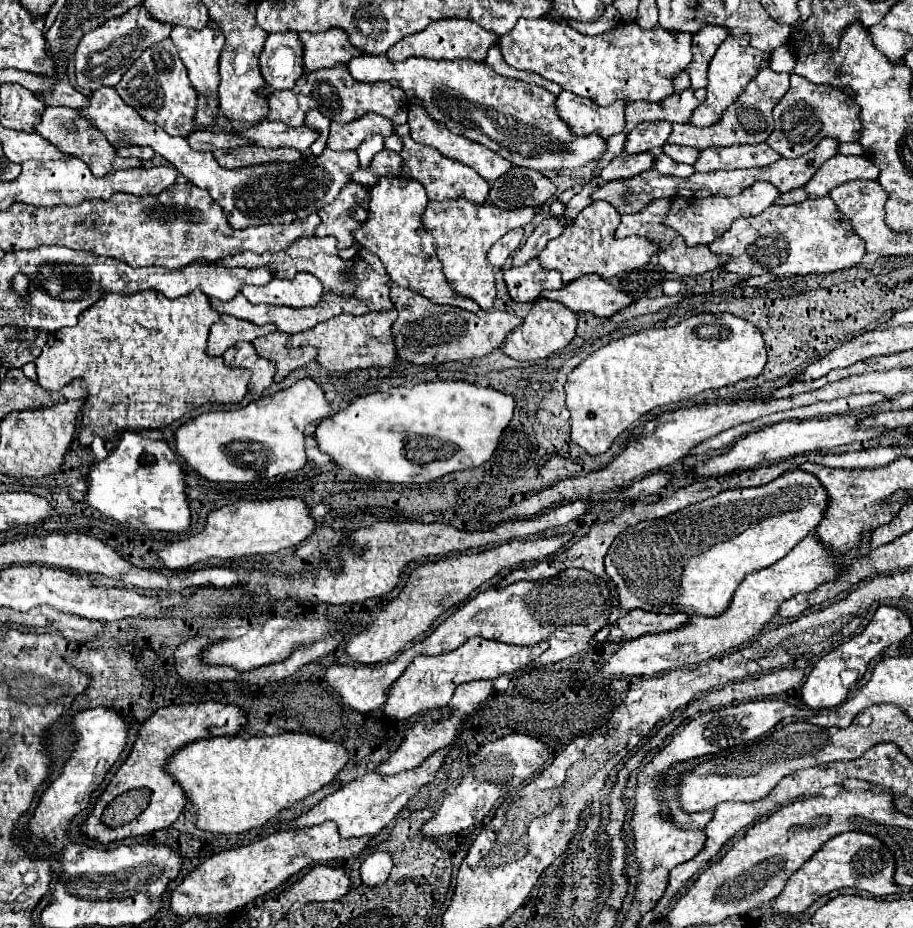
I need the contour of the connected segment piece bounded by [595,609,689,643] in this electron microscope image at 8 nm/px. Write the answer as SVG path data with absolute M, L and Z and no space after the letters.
M629 611L619 619L619 625L607 625L603 627L597 635L595 641L605 643L605 641L631 641L639 635L649 635L649 633L663 633L663 631L673 631L683 627L687 623L689 615L685 613L673 613L673 615L657 615L657 613L647 613L647 611Z

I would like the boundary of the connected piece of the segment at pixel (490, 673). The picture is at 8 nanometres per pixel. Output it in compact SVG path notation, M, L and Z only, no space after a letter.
M471 637L467 643L463 643L459 649L447 655L415 657L415 661L391 687L391 695L383 705L383 713L391 719L409 719L413 715L427 713L431 709L441 709L451 701L457 685L477 679L495 679L499 675L523 669L527 663L535 661L547 647L549 647L547 641L541 641L539 645L531 647L519 647L519 645L505 645L499 641L487 641L483 637Z

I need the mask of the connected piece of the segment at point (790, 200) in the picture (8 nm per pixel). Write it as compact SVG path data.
M835 155L829 161L825 161L819 171L811 177L807 185L801 189L781 193L775 199L775 205L793 205L801 203L805 199L815 199L815 197L825 197L829 191L841 183L853 181L853 179L877 179L879 169L867 161L865 157L851 157L851 155Z

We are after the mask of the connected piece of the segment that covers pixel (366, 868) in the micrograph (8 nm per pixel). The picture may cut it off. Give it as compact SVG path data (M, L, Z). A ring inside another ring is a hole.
M373 853L361 865L361 879L365 885L383 885L391 871L391 855L389 853Z

